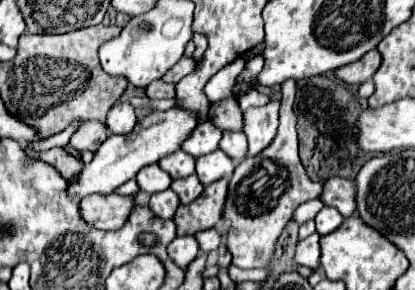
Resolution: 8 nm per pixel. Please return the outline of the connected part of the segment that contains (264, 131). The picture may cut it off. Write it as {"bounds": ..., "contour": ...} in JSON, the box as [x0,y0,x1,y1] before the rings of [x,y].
{"bounds":[243,100,279,156],"contour":[[[271,100],[267,106],[249,108],[243,112],[243,132],[249,142],[247,156],[257,156],[275,138],[279,126],[279,102]]]}

